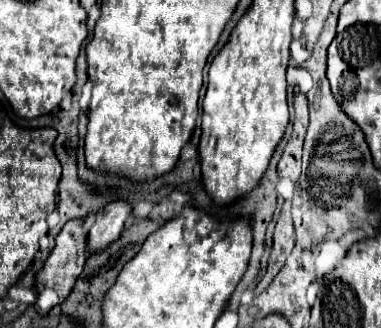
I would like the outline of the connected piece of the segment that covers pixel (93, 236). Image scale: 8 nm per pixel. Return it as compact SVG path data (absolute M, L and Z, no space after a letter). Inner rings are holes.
M121 200L111 202L101 212L97 212L97 218L87 234L89 252L97 254L97 252L105 250L107 244L117 240L129 218L131 218L131 208Z

